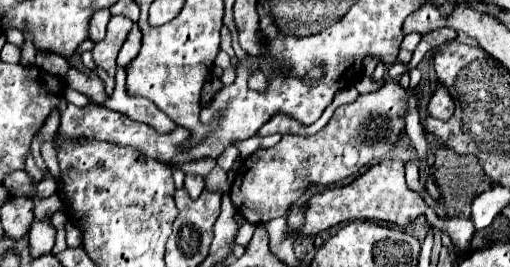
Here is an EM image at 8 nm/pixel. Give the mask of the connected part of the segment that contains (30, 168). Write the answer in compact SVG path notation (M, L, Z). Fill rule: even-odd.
M29 152L26 162L25 162L25 171L35 181L39 182L46 176L46 172L48 170L39 168L34 161L32 153Z

